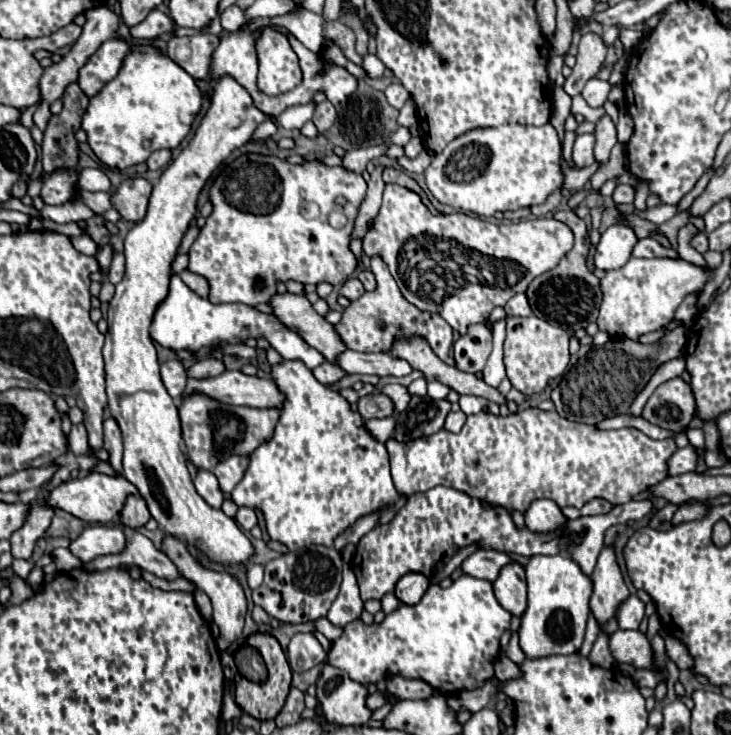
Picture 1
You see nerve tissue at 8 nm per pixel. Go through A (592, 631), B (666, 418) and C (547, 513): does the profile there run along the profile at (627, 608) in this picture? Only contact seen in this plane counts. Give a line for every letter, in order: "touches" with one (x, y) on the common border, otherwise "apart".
A: apart
B: apart
C: apart

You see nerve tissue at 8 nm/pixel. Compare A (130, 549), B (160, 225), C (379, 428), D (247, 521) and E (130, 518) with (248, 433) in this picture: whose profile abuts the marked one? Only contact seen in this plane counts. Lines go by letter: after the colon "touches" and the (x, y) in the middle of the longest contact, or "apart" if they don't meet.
A: apart
B: touches (180, 431)
C: apart
D: apart
E: apart

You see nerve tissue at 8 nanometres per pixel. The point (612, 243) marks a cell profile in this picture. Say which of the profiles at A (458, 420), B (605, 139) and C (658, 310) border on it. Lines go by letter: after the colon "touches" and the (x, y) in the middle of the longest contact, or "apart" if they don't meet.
A: apart
B: apart
C: touches (619, 266)

